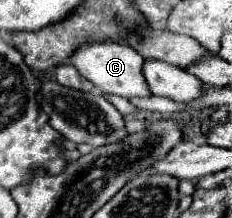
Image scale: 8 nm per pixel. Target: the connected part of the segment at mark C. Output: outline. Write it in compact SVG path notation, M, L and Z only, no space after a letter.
M99 41L99 43L89 43L77 49L69 63L77 67L77 71L89 79L101 93L105 95L119 95L125 99L133 97L151 97L151 91L147 87L147 81L143 77L143 63L145 59L129 45L113 43L113 41Z

